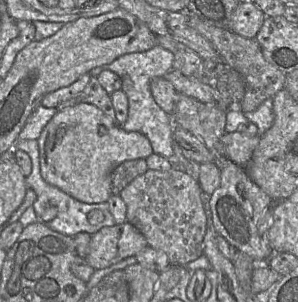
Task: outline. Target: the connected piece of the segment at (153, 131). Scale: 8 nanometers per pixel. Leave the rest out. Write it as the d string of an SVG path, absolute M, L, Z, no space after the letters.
M159 45L144 52L124 54L107 65L94 67L89 74L98 76L103 70L109 69L122 80L121 90L128 98L128 117L122 128L127 132L140 132L145 135L152 145L153 152L166 159L173 155L173 119L154 100L150 83L153 79L164 77L173 69L174 55Z

